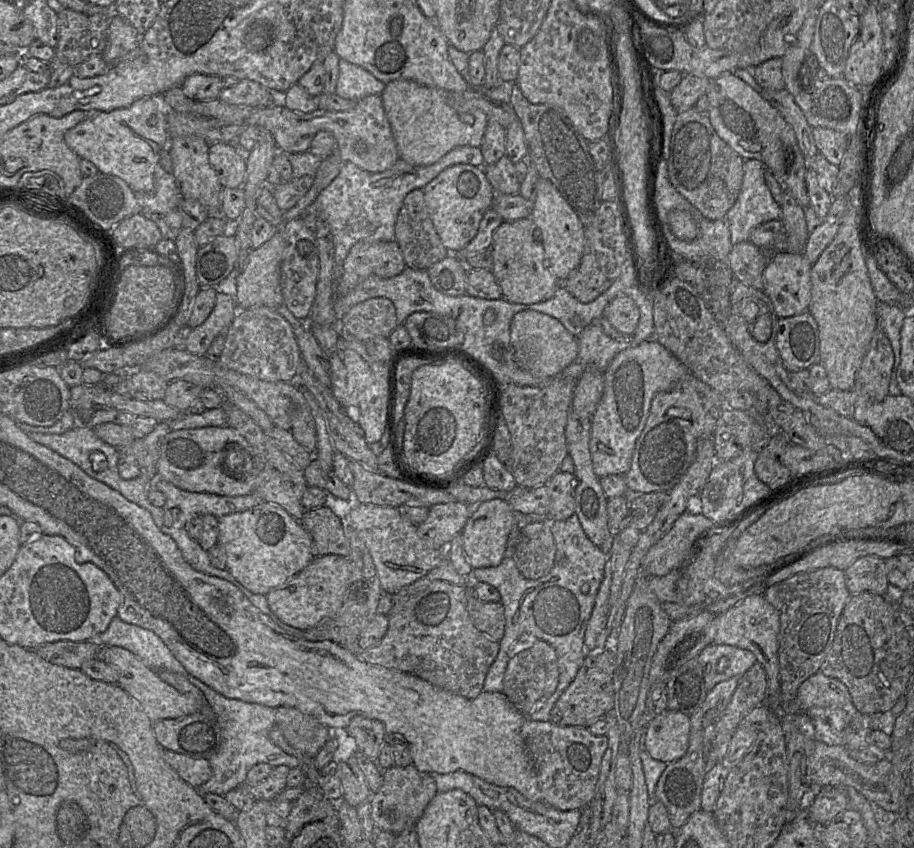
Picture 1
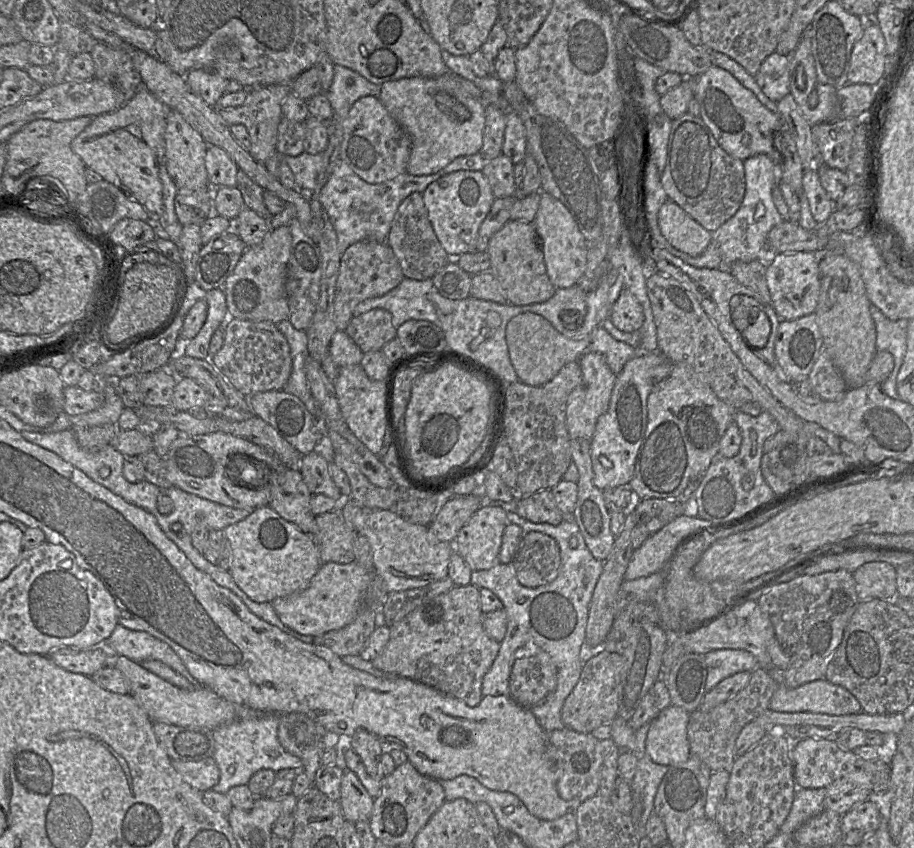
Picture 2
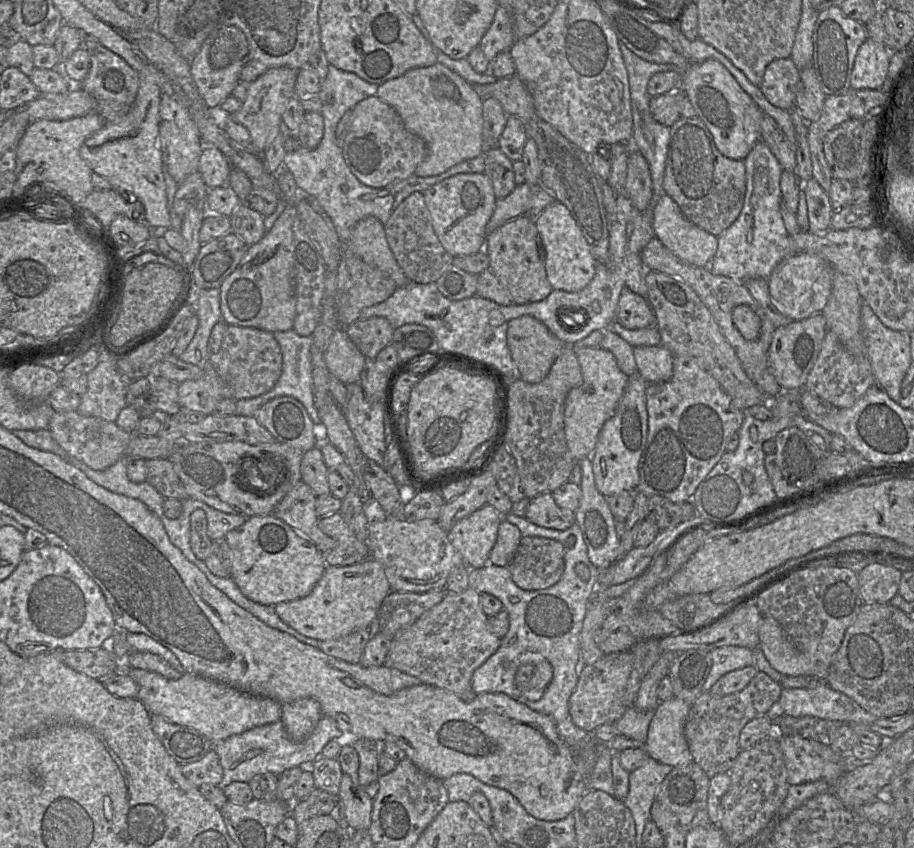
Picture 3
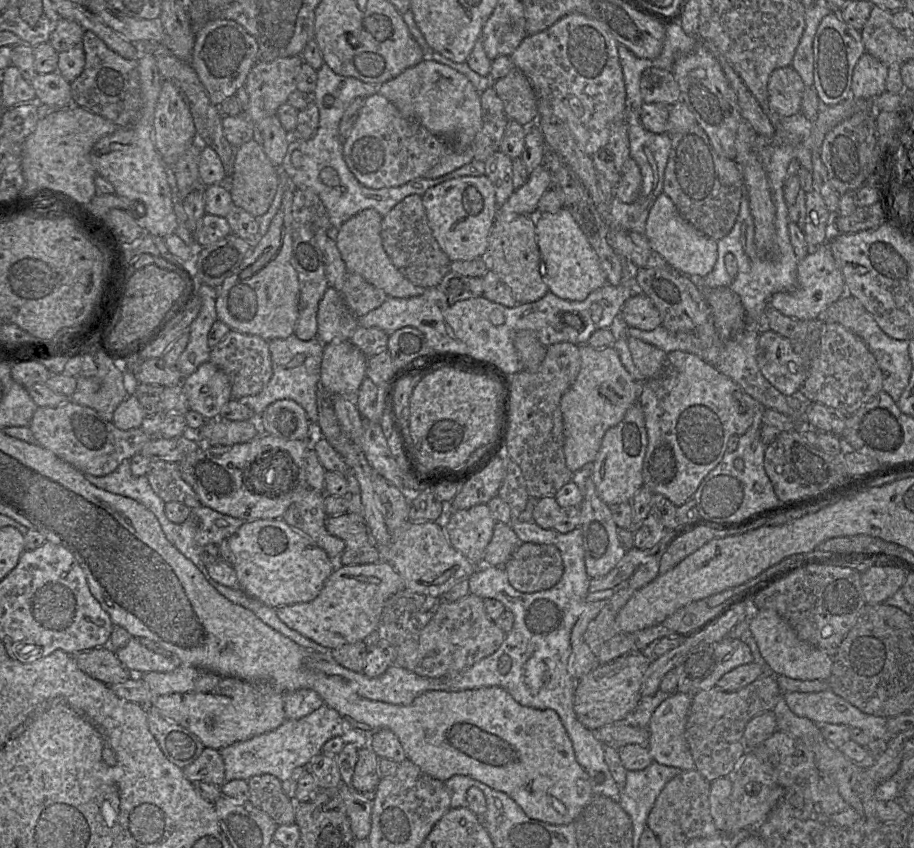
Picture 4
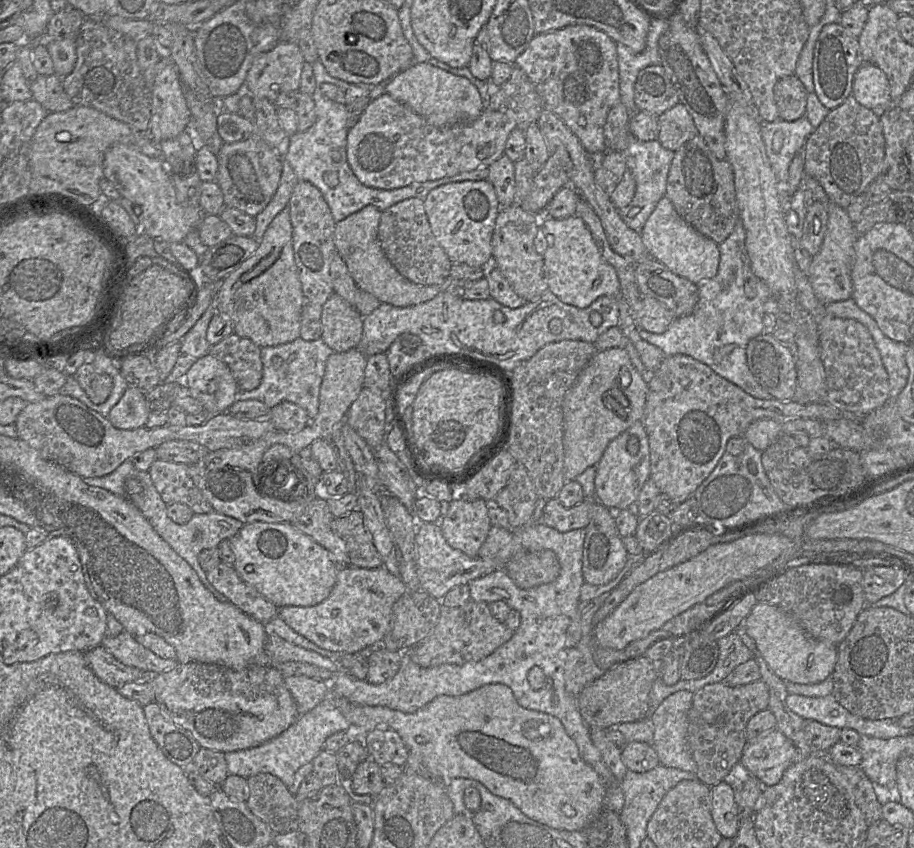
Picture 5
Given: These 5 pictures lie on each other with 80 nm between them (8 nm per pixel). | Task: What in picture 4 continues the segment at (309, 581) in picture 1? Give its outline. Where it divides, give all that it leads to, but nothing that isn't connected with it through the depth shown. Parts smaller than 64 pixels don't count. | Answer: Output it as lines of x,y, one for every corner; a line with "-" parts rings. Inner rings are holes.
386,561
362,565
337,566
319,595
307,603
276,608
279,619
290,629
332,650
364,641
378,628
385,602
405,590
404,581

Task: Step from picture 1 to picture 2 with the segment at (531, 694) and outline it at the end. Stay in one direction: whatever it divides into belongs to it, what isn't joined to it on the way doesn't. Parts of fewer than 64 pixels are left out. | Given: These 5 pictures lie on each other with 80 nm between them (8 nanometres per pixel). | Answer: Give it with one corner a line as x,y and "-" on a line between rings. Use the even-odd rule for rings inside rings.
541,651
539,654
527,658
517,659
510,675
510,697
520,706
531,709
542,702
556,687
557,668
549,654

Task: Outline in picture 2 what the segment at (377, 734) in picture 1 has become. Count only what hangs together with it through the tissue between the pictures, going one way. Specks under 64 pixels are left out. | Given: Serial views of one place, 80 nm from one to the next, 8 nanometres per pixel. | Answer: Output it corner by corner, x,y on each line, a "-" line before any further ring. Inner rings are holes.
357,729
351,737
351,748
361,758
367,774
381,779
379,761
384,752
384,744
377,736
365,729

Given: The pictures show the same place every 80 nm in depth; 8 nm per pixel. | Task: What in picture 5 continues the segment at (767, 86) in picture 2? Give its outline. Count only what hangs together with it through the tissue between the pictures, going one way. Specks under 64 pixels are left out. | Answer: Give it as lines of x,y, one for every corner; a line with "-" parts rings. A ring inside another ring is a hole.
795,74
777,81
774,98
782,120
797,120
805,115
807,90

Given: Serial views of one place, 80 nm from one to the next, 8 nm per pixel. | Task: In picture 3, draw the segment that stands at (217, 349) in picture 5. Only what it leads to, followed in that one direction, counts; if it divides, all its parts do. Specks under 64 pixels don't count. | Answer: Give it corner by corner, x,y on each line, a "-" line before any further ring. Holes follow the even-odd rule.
228,325
218,352
210,354
209,366
225,385
225,398
250,399
270,391
282,371
282,353
273,333

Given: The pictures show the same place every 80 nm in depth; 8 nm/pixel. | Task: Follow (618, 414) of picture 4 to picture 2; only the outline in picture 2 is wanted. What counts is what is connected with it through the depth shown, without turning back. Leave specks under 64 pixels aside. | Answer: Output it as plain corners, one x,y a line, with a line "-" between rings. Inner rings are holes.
585,351
579,359
582,381
569,395
566,408
566,426
570,439
591,440
598,418
606,412
616,376
609,368
605,357
597,352

